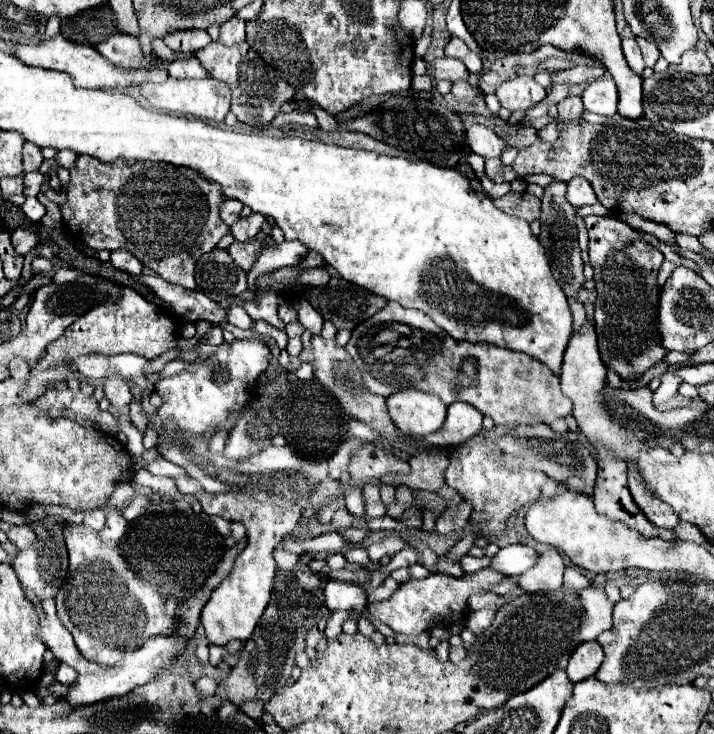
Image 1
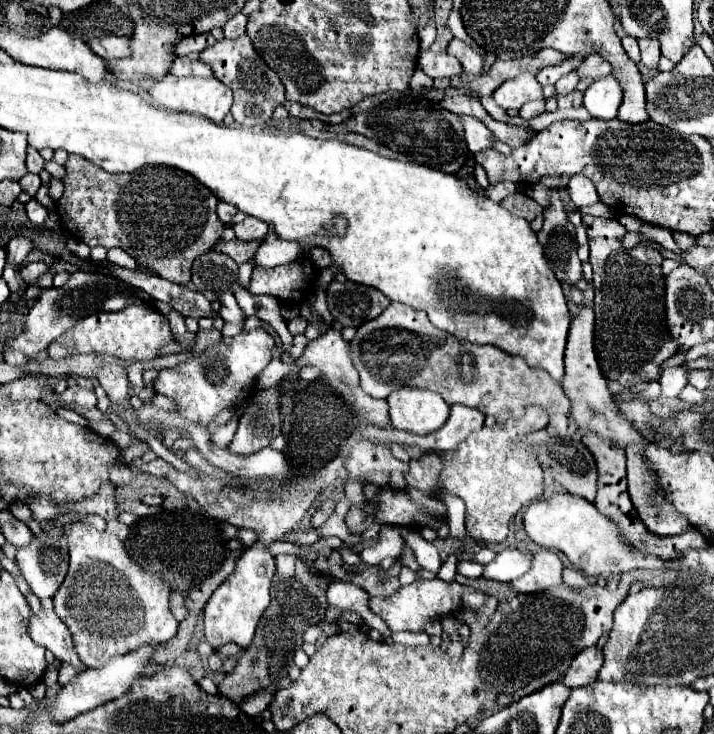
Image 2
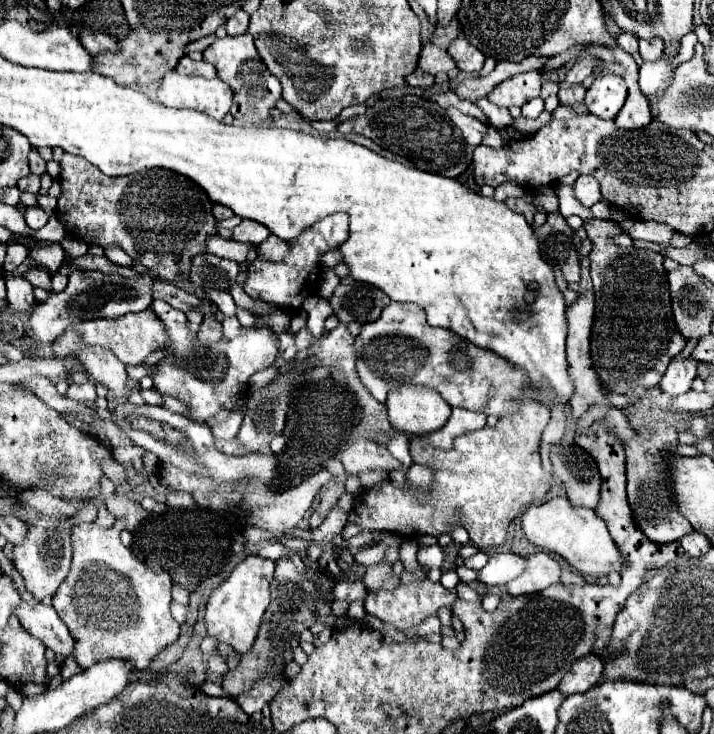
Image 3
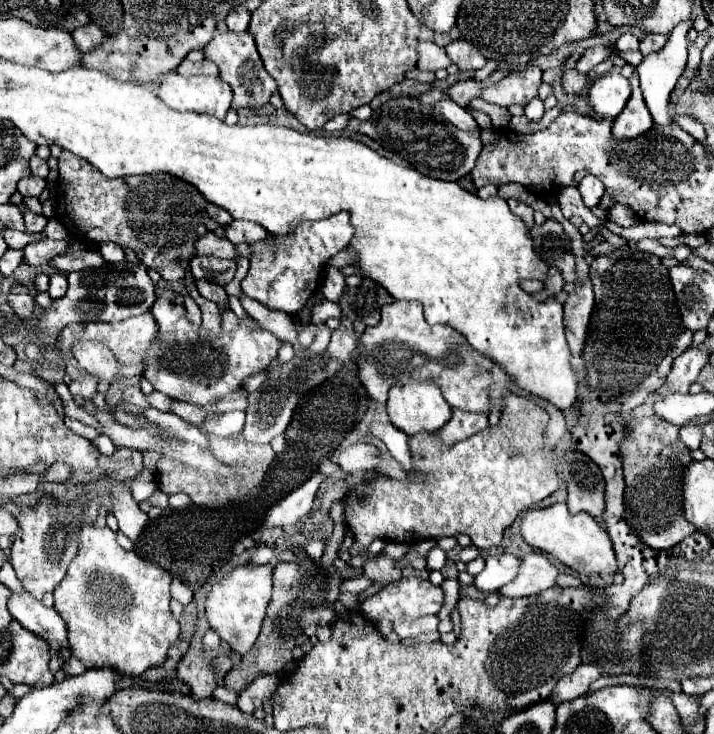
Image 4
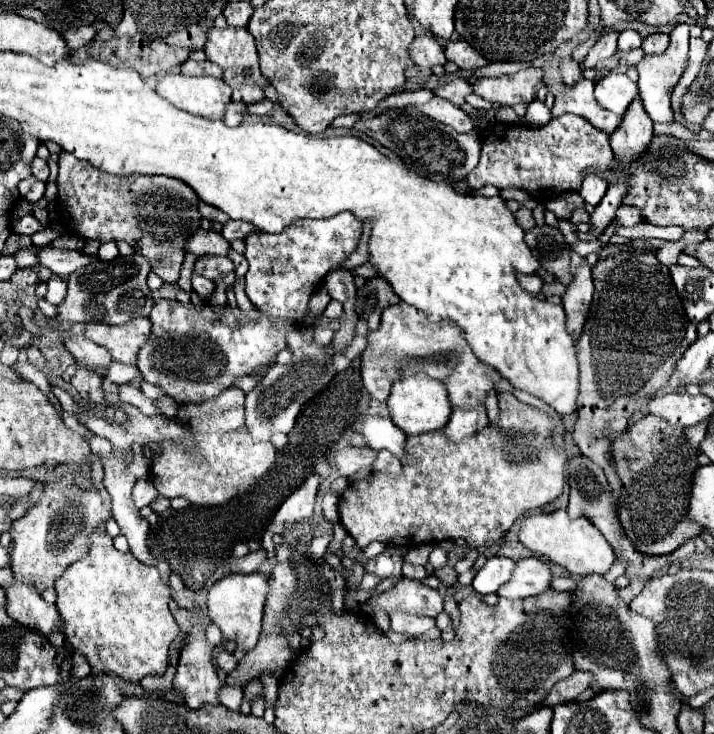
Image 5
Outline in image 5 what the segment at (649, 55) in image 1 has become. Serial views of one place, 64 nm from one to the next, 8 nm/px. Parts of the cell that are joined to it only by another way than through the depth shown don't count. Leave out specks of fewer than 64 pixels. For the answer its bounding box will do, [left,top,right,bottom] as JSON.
[642,34,670,54]

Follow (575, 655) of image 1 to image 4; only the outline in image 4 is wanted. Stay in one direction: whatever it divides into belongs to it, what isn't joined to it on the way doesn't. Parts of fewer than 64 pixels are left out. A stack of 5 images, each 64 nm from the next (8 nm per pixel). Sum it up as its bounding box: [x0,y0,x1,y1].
[550,664,600,704]

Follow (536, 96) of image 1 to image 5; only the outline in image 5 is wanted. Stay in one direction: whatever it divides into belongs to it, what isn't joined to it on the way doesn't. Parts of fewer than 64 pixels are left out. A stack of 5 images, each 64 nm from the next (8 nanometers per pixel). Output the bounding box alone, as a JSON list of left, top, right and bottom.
[474,68,542,106]

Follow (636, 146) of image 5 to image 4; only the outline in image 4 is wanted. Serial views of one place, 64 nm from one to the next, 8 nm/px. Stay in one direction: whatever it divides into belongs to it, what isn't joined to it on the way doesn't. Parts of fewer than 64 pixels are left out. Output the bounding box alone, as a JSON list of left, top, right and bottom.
[612,70,654,140]

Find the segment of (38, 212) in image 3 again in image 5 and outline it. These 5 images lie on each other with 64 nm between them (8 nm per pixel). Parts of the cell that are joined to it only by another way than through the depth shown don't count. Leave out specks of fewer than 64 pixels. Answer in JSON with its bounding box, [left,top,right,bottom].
[12,214,46,236]

